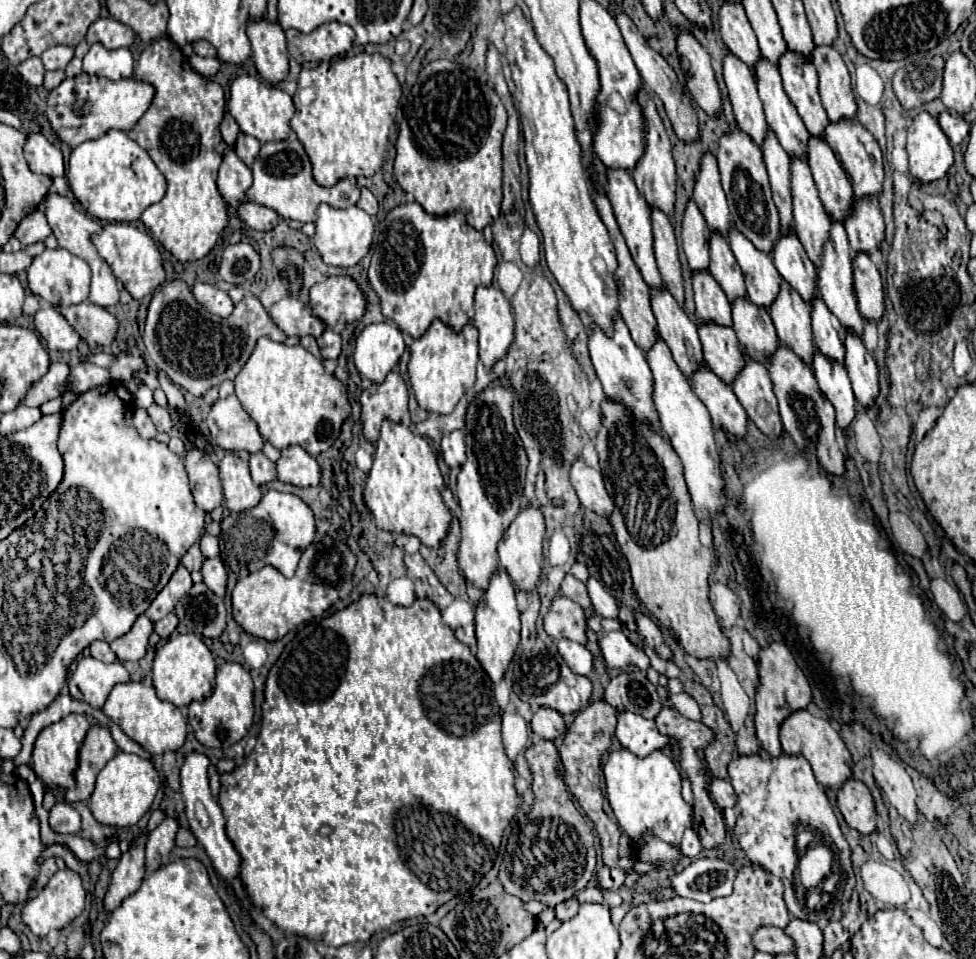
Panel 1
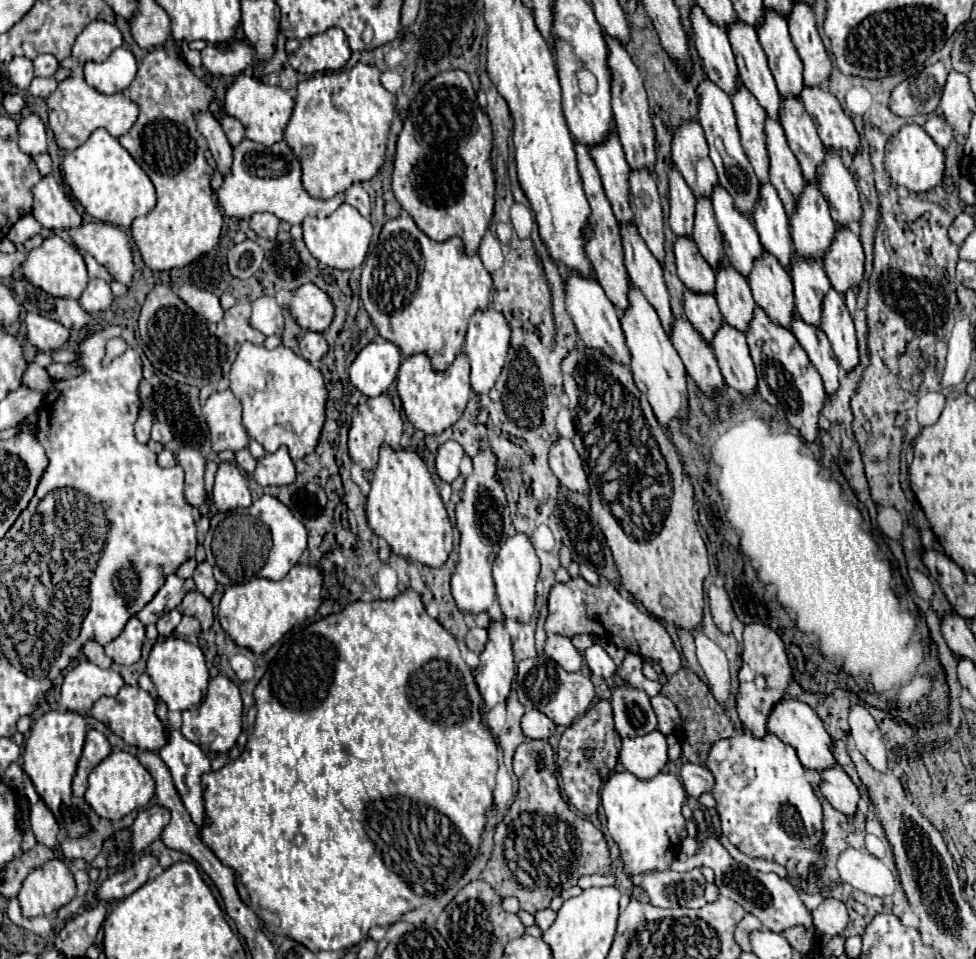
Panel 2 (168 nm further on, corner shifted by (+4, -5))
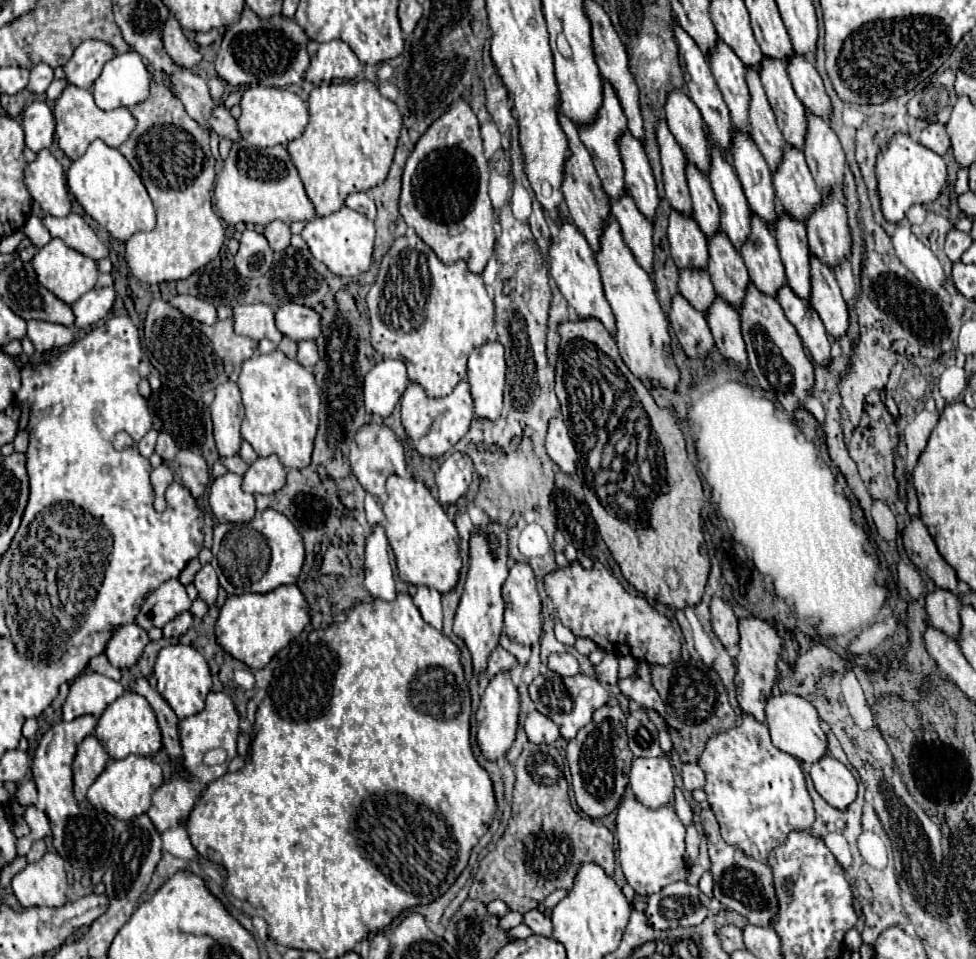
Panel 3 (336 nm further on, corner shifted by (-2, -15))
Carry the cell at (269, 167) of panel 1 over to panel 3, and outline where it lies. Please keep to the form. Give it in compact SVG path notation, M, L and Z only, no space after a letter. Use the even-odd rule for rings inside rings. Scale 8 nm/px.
M240 139L232 143L230 155L222 165L222 173L216 179L214 187L214 199L216 199L216 213L228 223L252 223L252 225L268 225L274 219L280 219L284 223L294 221L310 221L316 217L314 205L310 203L302 179L286 151L286 147L254 147L246 143L246 139Z

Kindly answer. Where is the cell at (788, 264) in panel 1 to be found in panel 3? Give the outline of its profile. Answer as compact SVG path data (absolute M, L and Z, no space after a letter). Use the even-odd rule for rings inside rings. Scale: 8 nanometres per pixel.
M736 133L732 155L734 155L734 169L742 183L744 195L750 203L750 209L770 229L774 229L774 219L778 219L780 207L778 199L774 199L774 183L770 183L772 171L768 169L752 137L746 133Z

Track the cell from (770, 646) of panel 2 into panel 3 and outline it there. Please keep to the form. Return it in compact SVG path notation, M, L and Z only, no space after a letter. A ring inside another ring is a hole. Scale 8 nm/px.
M742 619L738 623L740 629L740 653L736 657L736 691L738 691L738 703L746 715L754 715L760 723L766 719L764 707L768 697L774 693L774 687L778 683L778 659L784 647L782 637L778 631L760 619Z

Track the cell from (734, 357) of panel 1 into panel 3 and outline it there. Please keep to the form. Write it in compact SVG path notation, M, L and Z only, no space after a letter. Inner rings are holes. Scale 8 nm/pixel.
M680 269L680 283L678 283L680 295L696 309L706 313L706 307L714 303L714 287L708 277L708 271L696 271L696 269Z

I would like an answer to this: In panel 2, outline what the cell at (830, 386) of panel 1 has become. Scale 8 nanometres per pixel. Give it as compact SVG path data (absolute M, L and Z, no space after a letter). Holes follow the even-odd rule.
M794 313L792 317L790 331L800 341L800 345L806 349L812 365L820 373L826 393L832 395L838 389L838 361L836 361L836 355L832 353L830 341L826 339L826 333L816 325L804 323L798 313Z

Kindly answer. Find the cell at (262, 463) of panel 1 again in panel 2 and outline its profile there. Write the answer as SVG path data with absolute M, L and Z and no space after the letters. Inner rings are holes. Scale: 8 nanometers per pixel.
M240 449L240 451L236 451L234 455L236 455L236 465L242 467L242 471L244 471L246 475L252 475L252 469L256 467L256 459L248 453L248 449Z

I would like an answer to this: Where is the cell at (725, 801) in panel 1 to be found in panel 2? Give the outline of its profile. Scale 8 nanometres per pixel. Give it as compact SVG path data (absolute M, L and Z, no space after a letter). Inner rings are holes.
M684 763L680 769L680 779L682 779L686 793L696 799L702 793L710 793L710 789L712 789L712 773L708 773L708 769L704 765Z

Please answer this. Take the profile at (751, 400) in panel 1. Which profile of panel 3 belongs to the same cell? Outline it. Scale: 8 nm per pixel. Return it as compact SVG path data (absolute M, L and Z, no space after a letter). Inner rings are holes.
M716 297L706 319L708 319L710 331L714 335L714 341L716 341L720 355L724 359L732 359L738 369L746 371L748 369L746 343L740 333L738 311L732 305L728 305L722 297Z

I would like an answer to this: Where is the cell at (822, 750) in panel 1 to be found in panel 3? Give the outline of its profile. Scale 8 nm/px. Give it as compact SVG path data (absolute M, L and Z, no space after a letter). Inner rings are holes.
M790 693L772 695L766 705L766 723L768 723L774 747L778 747L784 753L794 755L796 759L800 759L806 765L816 763L818 759L822 759L822 755L828 753L826 733L820 727L820 717L818 717L814 705L798 695L790 695Z

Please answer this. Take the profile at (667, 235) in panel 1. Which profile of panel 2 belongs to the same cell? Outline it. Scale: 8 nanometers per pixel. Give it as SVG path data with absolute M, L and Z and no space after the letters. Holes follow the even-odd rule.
M630 169L630 207L634 221L652 249L654 257L664 261L664 231L662 231L662 207L656 191L656 179L648 169Z

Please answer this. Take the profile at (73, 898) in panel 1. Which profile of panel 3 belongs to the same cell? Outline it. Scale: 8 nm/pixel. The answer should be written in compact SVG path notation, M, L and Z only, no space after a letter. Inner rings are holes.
M46 853L38 863L26 865L26 869L20 871L12 879L12 889L14 889L18 903L24 909L28 909L28 907L62 907L66 903L66 893L70 889L62 857L58 853Z

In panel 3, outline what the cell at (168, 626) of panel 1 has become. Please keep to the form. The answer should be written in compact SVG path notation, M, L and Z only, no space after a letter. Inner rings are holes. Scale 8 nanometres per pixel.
M190 611L180 613L176 619L172 619L172 621L162 629L164 639L172 639L172 637L184 635L184 633L190 629L190 625L192 625L192 615L190 615Z

